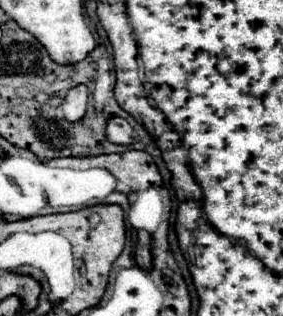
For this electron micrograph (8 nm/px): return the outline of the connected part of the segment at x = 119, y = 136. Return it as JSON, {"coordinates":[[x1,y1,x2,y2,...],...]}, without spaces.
{"coordinates":[[109,117,107,127,105,127,105,135,111,143,129,145,131,143,131,125,121,117]]}

